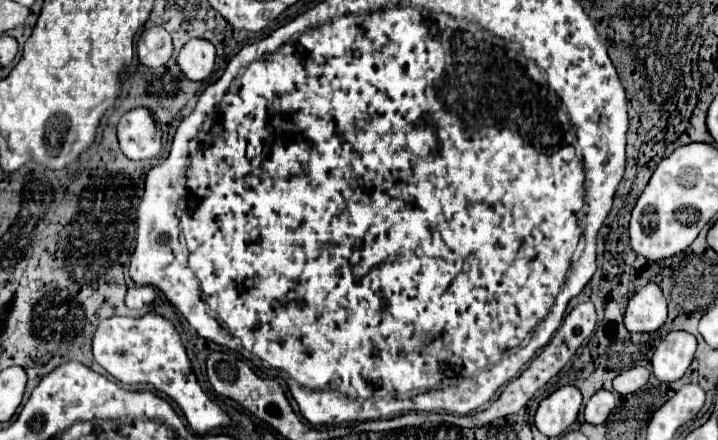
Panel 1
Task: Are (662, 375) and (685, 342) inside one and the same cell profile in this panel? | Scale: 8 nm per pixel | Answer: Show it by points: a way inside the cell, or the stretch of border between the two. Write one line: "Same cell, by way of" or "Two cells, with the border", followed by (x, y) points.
Same cell, by way of (673, 357)

